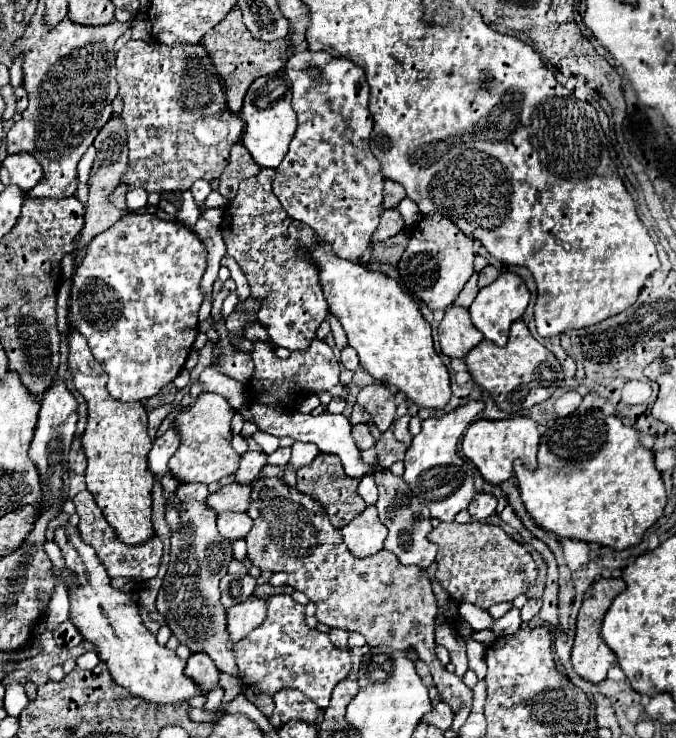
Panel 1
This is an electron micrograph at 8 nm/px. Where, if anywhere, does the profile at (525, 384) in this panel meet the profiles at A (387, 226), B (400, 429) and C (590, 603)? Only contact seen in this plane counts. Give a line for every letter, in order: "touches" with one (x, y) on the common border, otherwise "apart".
A: apart
B: apart
C: apart

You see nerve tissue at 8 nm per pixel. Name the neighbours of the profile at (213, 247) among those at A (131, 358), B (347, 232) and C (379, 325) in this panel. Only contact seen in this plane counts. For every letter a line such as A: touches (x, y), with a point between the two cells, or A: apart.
A: touches (205, 264)
B: apart
C: apart

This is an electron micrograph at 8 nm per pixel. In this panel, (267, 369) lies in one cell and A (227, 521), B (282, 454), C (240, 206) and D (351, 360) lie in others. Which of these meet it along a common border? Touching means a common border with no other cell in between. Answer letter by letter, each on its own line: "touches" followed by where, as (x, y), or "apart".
A: apart
B: apart
C: touches (306, 346)
D: touches (339, 360)

